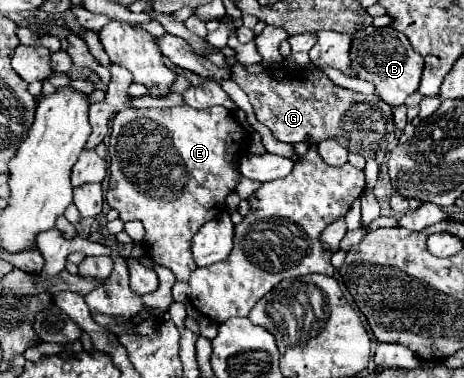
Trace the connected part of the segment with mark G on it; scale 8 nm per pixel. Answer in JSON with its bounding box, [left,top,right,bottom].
[231,63,395,159]

